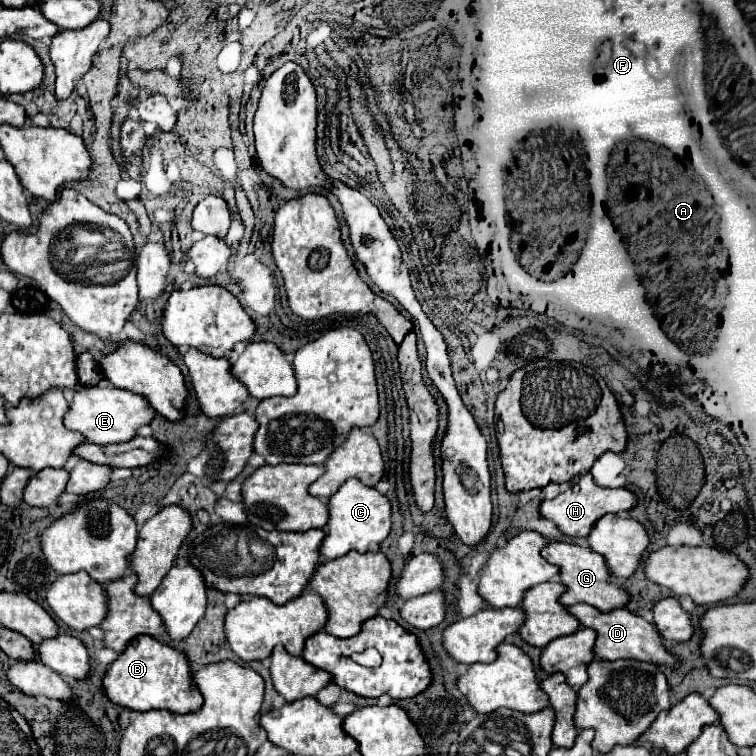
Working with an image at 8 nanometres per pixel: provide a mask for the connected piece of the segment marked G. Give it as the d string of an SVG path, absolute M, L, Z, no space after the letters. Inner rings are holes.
M549 542L543 550L541 556L559 568L559 576L561 576L561 584L565 586L565 592L561 594L559 602L563 606L571 606L577 602L585 602L589 606L595 606L597 610L613 610L613 608L623 608L629 602L629 594L617 586L609 582L611 572L607 570L603 558L599 558L599 554L595 554L589 548L577 546L577 544L567 544L567 542Z

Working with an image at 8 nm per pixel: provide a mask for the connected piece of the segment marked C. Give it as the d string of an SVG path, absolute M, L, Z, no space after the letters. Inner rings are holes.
M349 478L339 486L339 490L329 498L329 520L325 524L325 538L319 546L319 554L325 560L339 558L349 550L367 552L369 546L383 542L391 530L391 504L375 488L363 486L357 478Z

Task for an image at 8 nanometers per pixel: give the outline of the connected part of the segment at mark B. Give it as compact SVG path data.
M135 636L127 648L119 654L115 662L109 664L103 676L103 694L113 702L129 710L169 710L175 714L185 714L201 704L201 694L191 682L191 672L187 660L177 648L157 642L151 636Z

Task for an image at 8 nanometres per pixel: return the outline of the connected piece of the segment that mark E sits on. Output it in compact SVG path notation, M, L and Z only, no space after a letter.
M101 380L97 382L97 386L85 386L75 392L73 402L69 404L69 410L63 418L63 424L73 432L83 434L87 442L119 444L119 442L131 440L135 436L135 430L143 424L149 424L153 416L155 416L155 410L149 408L143 396L123 388L115 388L111 386L111 382Z

